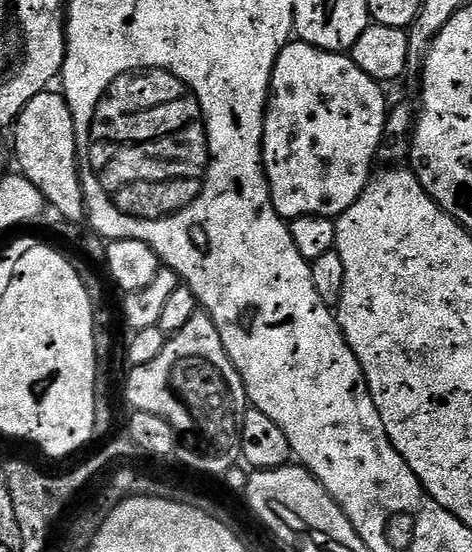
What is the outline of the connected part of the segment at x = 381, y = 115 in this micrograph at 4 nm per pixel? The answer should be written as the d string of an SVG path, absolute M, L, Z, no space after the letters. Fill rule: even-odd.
M299 39L289 40L274 63L268 104L264 114L264 174L268 176L272 202L280 217L291 219L293 217L318 215L319 217L335 219L345 213L356 202L358 195L362 195L362 191L368 186L369 180L373 176L374 168L372 169L372 164L378 161L380 144L384 138L384 128L388 122L390 101L384 98L384 89L385 86L381 82L370 79L370 75L366 75L366 71L362 71L362 67L358 67L352 61L351 56L342 53L331 53L325 49L308 45Z

